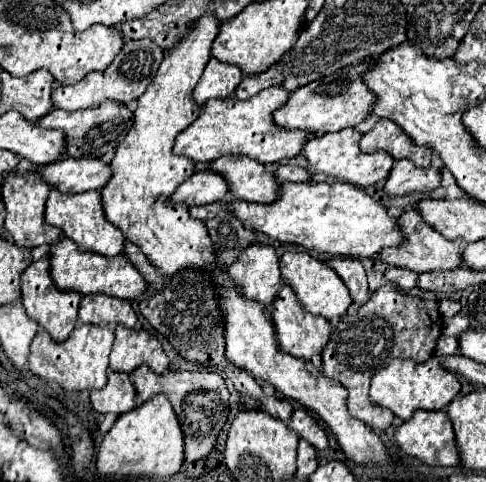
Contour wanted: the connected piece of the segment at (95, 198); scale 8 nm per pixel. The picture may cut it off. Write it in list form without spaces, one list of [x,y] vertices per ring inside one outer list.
[[[51,188],[47,204],[45,204],[45,220],[51,226],[61,228],[65,232],[65,236],[71,238],[81,250],[97,252],[107,258],[113,258],[123,252],[125,238],[123,238],[121,230],[105,218],[99,190],[89,190],[89,192],[81,192],[81,194],[65,194],[65,192],[59,192],[57,188]]]

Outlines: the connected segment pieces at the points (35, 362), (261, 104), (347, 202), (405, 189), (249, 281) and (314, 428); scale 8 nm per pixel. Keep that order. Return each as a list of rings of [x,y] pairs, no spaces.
[[[93,324],[75,326],[71,336],[65,342],[55,342],[45,330],[39,330],[31,342],[29,368],[33,374],[45,380],[53,380],[65,390],[103,388],[107,384],[107,366],[109,366],[111,346],[113,346],[111,326],[93,326]]]
[[[271,86],[245,102],[235,98],[209,100],[203,106],[201,116],[177,136],[173,152],[181,156],[189,156],[199,164],[209,164],[227,154],[243,154],[261,164],[291,160],[301,154],[303,146],[313,134],[307,130],[287,130],[273,122],[273,112],[279,110],[287,100],[289,100],[289,92],[277,86]]]
[[[287,182],[281,186],[279,200],[273,204],[251,204],[241,200],[231,202],[229,206],[245,228],[263,232],[281,244],[303,246],[305,250],[329,252],[345,258],[373,258],[383,248],[403,244],[403,232],[397,220],[387,214],[387,208],[347,182]]]
[[[397,160],[383,190],[387,196],[407,196],[411,192],[427,194],[441,186],[443,164],[437,160],[431,162],[427,168],[419,168],[411,160]]]
[[[261,242],[249,244],[233,262],[229,274],[237,280],[243,296],[265,306],[275,300],[283,284],[275,248]]]
[[[299,408],[299,410],[293,412],[293,418],[291,418],[289,426],[299,434],[299,438],[305,438],[317,450],[325,450],[329,446],[325,430],[317,424],[317,420],[305,408]]]

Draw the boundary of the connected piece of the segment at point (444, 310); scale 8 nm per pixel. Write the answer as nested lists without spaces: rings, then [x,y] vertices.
[[[442,299],[439,301],[439,314],[442,319],[451,318],[460,312],[462,306],[459,301]]]

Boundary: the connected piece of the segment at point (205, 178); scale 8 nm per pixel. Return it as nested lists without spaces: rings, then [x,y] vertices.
[[[199,170],[177,188],[177,192],[171,196],[171,202],[181,202],[185,206],[201,206],[223,200],[227,192],[229,182],[221,174],[213,170]]]

